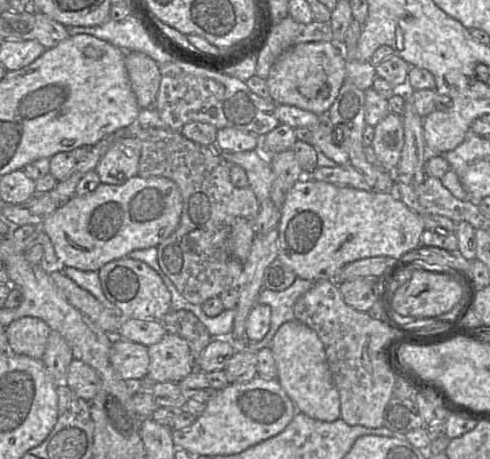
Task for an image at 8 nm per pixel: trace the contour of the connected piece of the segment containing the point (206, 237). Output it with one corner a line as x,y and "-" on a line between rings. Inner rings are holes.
138,117
135,120
135,122
125,128
128,129
128,135
126,136
135,136
137,137
141,142
141,157
139,161
139,171
138,176
141,177
153,177
153,176
161,176
166,177
174,181
181,193
182,197
182,212
179,224
177,228
174,230
174,232
165,240
163,240
158,246
158,263
164,272
164,274
172,281
172,283
175,285
179,293
190,303
202,305
206,300
219,296
223,291
229,290
229,289
237,289
238,292
238,303
235,307
236,314
233,321
233,328
231,331
230,336
228,337
229,342
235,347
235,352
239,348
246,348
247,346
247,336
246,336
246,319
248,317
249,312
251,309
257,304
258,296
260,294
260,291
264,288
263,287
263,276
266,268
277,258
278,256
278,227
271,229
269,232
265,234
255,234
255,237
252,242
251,250
249,253
249,256
245,260
245,262
242,264
241,261
236,259
232,253
230,252
230,242
229,242
229,235
231,232
231,228
236,222
237,218
246,218
249,221
254,221
255,218
258,215
259,211
259,201
257,200
256,195
251,190
250,187
244,187
244,188
237,188
235,187
231,180
229,175
230,170
230,164
220,155
218,147
216,145
212,146
203,146
200,145
188,138
186,138
180,130
172,130
172,129
162,129
162,128
141,128
141,126
138,123

